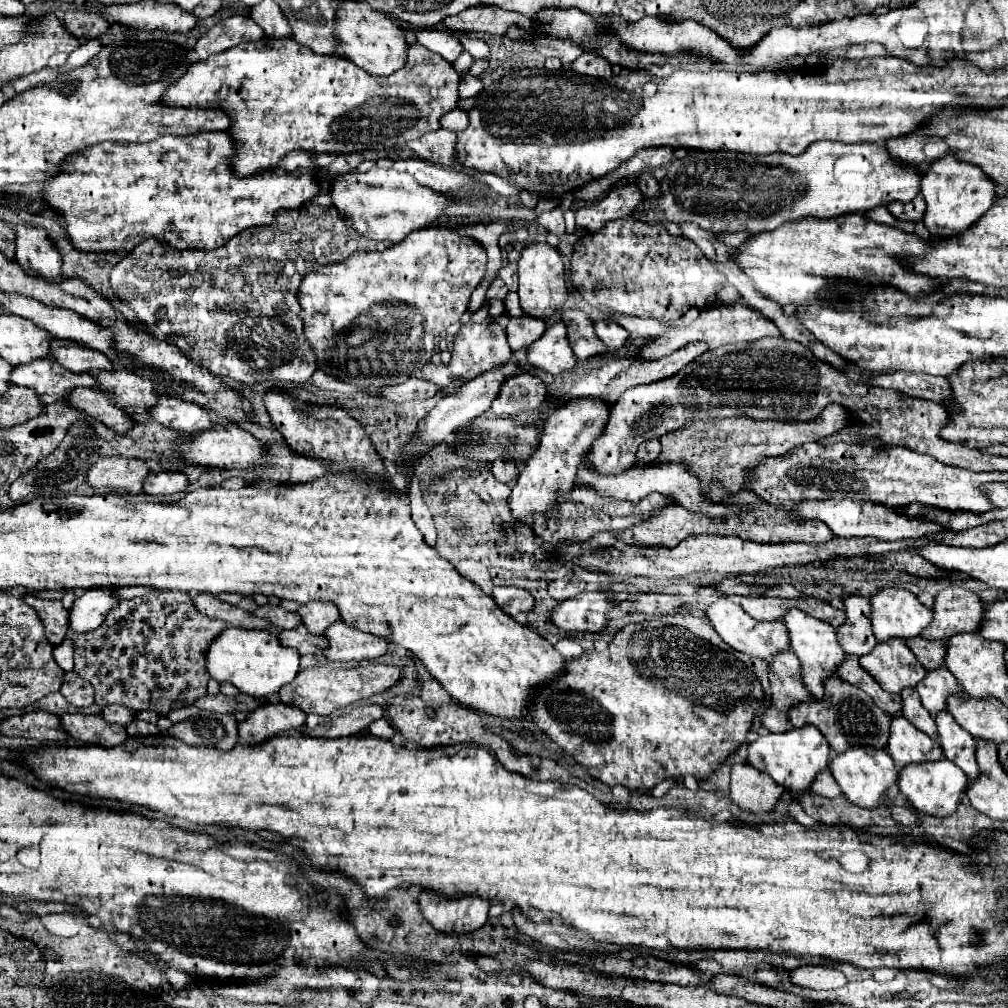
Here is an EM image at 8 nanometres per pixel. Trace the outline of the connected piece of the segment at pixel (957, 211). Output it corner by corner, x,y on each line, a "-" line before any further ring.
946,155
932,163
922,175
920,189
928,205
924,213
924,225
932,237
960,235
992,207
996,197
994,181
980,167
974,167
974,163
954,159
954,155

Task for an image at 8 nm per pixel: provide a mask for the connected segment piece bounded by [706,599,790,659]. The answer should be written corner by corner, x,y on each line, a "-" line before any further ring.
722,599
722,601
716,601
712,603
710,607
706,607
706,615
712,623
712,627
716,629
716,633
736,651
742,651
750,657
760,657
760,659
770,659
774,657
776,653
780,651
786,651
790,649
790,643
788,643
788,631
786,631
786,625
784,621
758,621
750,615
746,615
746,611
742,611
740,605
734,605
732,601
728,599

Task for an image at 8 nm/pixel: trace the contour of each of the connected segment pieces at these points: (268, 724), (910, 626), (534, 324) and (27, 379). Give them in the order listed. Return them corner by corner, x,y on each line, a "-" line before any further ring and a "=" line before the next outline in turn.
266,701
248,713
246,721
238,723
238,735
244,743
256,745
280,731
296,731
304,725
304,721
306,715
304,711
298,711
298,707
=
880,589
870,597
872,631
878,641
890,637
916,637
932,621
932,609
924,607
918,597
906,589
=
530,315
510,317
506,335
508,335
508,343
514,349
514,353
530,347
532,341
536,341
544,333
544,325
546,325
544,319
530,319
=
38,359
28,365
18,365
10,373
10,383
18,387
34,389
36,393
44,395
70,395
74,387
94,387
96,379
90,373
72,373
50,359

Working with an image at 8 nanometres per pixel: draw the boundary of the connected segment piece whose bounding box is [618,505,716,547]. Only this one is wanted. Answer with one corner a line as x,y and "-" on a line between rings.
676,505
676,507
664,507
654,511
650,519
628,527
618,535
618,539
628,545
674,547
682,539
690,535
700,535
700,533
716,533
716,529
714,527
704,529
700,515
694,515
684,507

